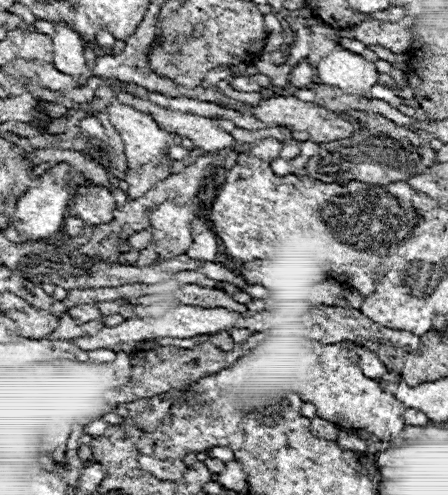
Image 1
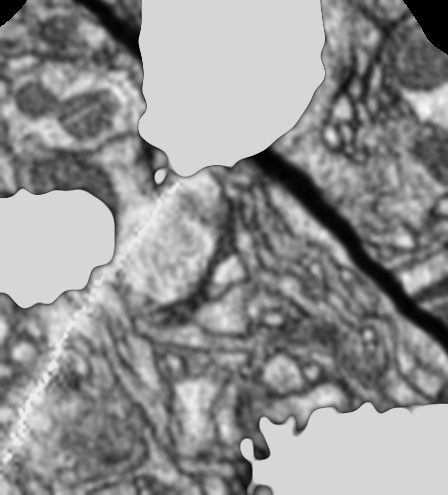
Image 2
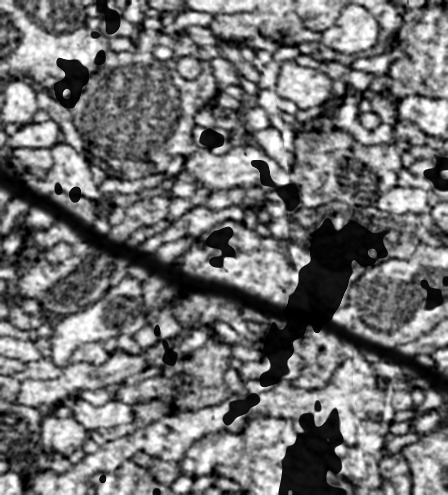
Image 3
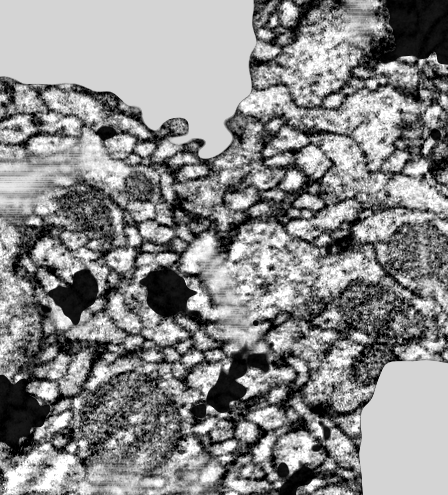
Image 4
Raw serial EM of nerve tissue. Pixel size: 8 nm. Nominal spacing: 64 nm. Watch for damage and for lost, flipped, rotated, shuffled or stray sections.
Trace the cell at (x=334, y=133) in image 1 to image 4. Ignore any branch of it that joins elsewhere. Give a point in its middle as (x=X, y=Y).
(x=250, y=380)

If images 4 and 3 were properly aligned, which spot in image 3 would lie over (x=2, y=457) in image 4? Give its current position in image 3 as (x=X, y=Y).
(x=7, y=62)

